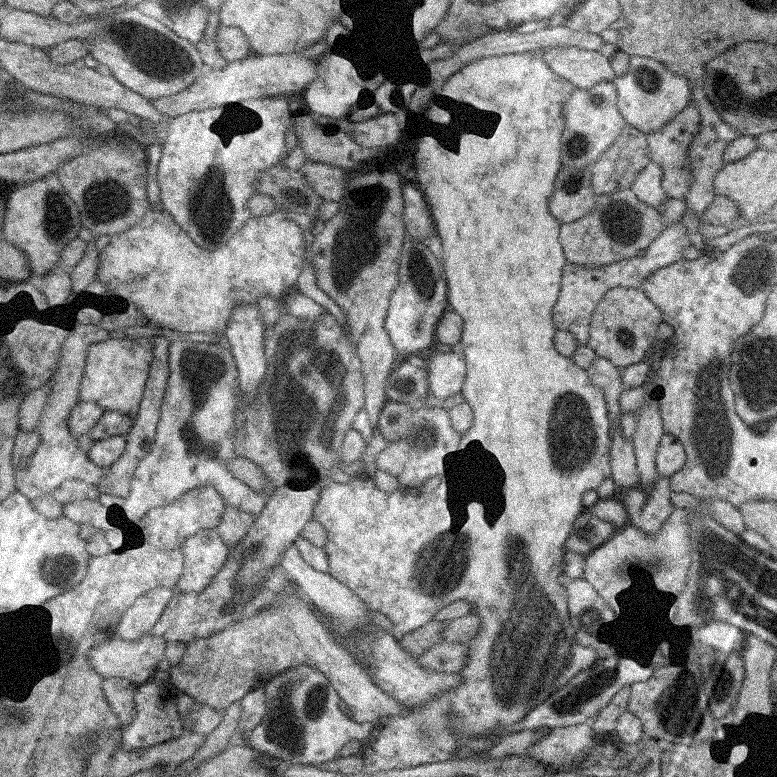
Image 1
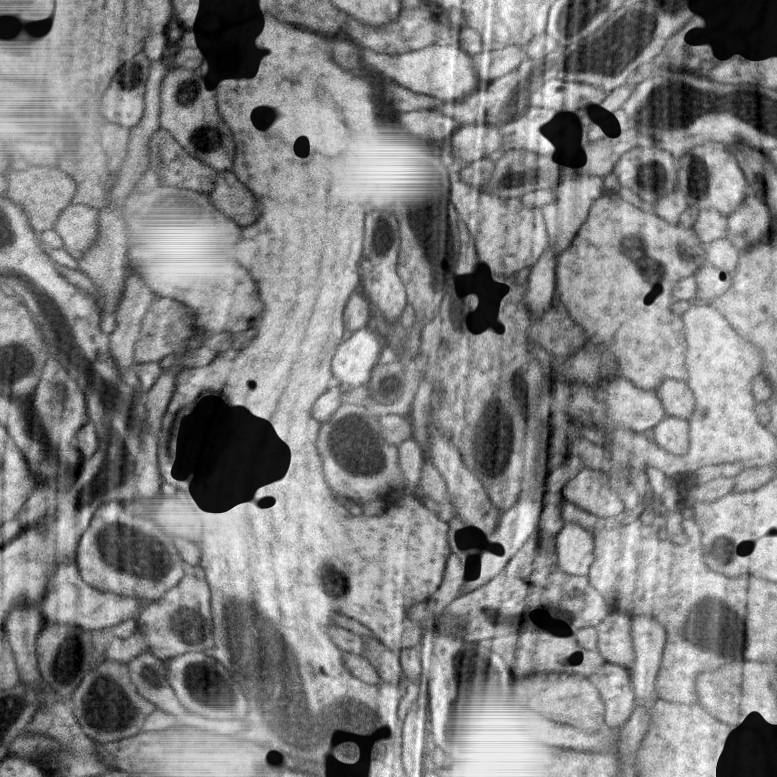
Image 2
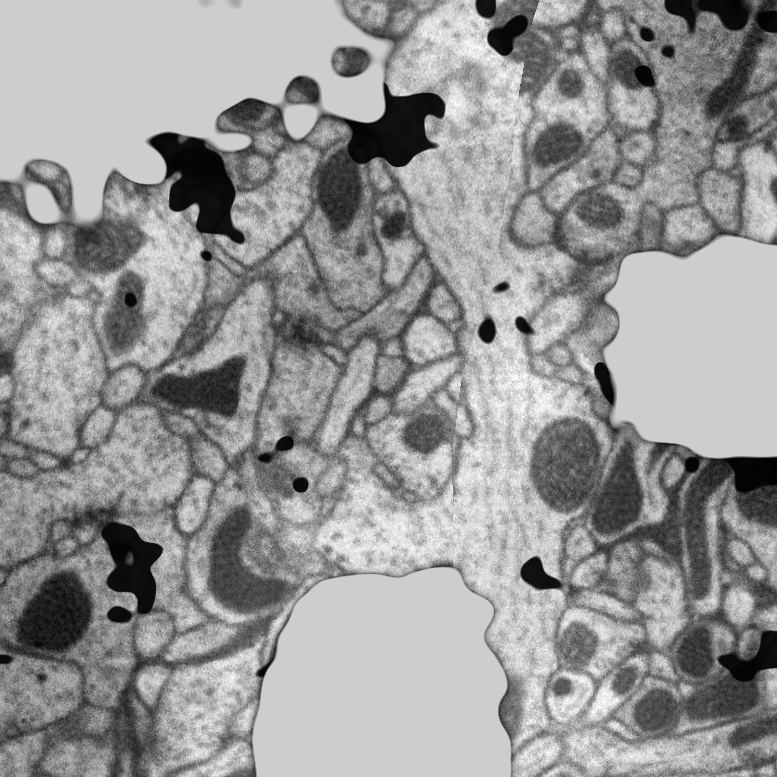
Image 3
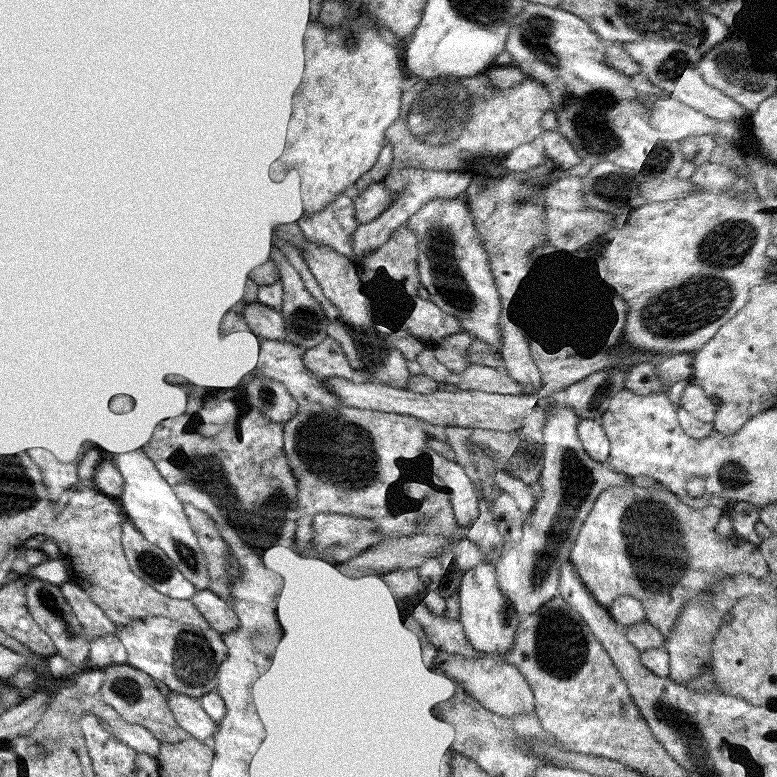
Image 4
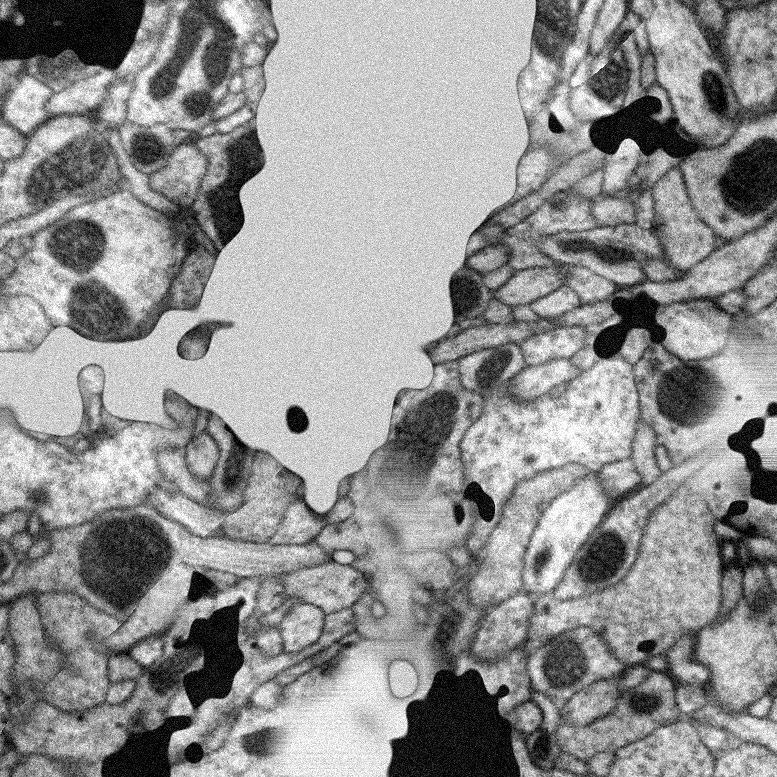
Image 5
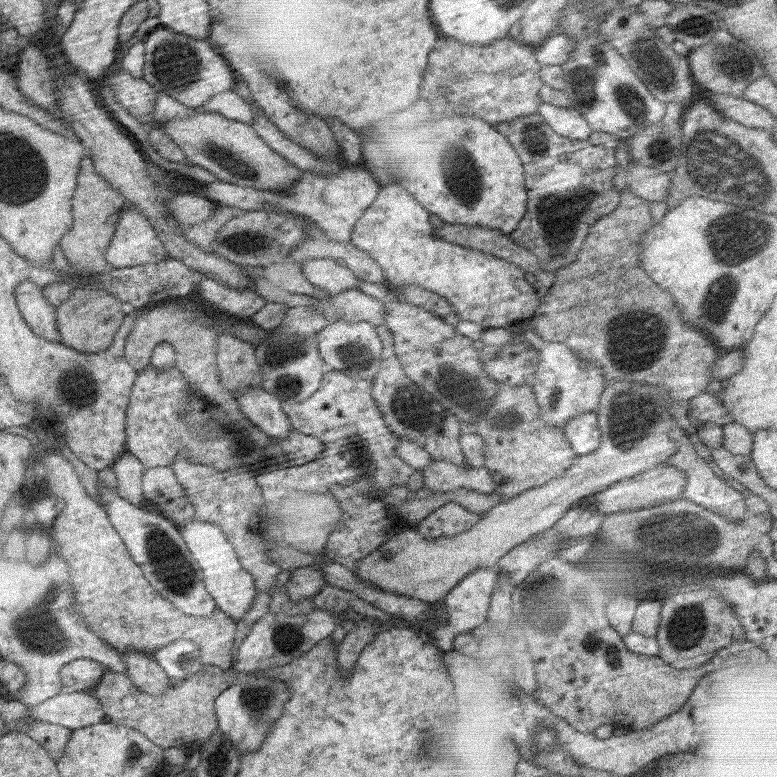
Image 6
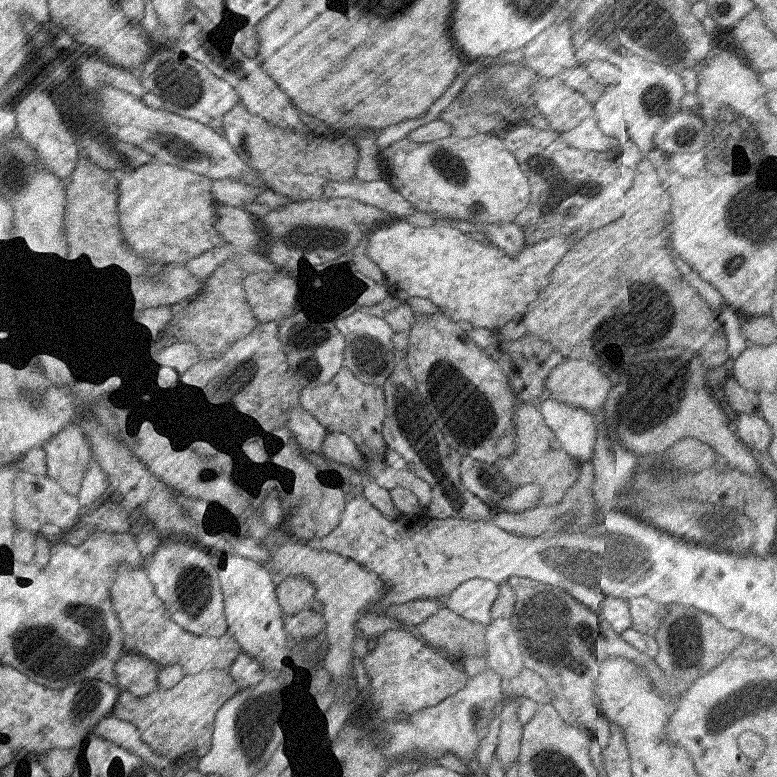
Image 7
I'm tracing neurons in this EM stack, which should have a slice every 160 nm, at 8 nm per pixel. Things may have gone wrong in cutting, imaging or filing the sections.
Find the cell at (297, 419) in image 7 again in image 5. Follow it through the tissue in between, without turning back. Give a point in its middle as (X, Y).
(531, 383)

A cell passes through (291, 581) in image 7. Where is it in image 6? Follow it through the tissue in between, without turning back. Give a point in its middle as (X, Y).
(306, 583)

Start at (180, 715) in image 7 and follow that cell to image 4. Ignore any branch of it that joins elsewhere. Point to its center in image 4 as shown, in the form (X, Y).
(134, 695)

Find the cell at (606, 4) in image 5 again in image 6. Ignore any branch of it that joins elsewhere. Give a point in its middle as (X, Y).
(183, 8)

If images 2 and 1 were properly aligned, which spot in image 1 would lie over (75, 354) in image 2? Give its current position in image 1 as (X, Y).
(693, 359)

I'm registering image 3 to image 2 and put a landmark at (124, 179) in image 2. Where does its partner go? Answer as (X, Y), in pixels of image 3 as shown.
(655, 178)

